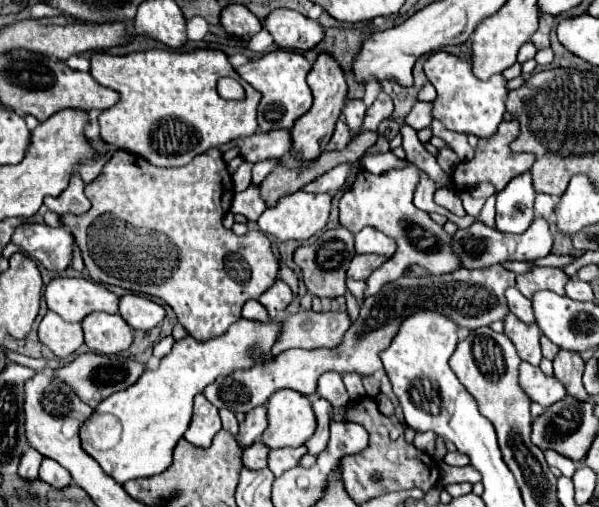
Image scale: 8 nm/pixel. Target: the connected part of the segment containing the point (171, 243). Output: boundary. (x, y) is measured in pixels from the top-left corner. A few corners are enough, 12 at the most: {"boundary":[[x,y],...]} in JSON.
{"boundary":[[217,147],[119,149],[61,219],[97,283],[163,299],[199,341],[277,279],[223,227]]}

